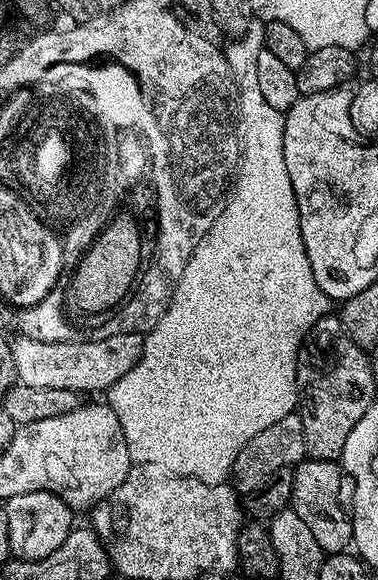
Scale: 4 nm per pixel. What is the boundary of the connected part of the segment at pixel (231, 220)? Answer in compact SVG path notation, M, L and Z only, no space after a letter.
M237 48L224 49L227 58L227 66L235 77L235 104L239 109L239 136L243 141L241 149L241 167L235 177L235 187L219 214L215 223L209 225L205 236L195 246L186 264L186 269L179 278L179 282L173 287L173 299L170 300L165 312L159 318L159 322L148 332L144 333L145 345L143 354L119 382L115 382L107 390L107 403L115 410L119 418L119 426L123 426L123 438L127 438L127 450L133 464L150 464L151 466L163 466L163 470L174 472L177 476L190 476L196 480L202 480L208 484L219 484L230 479L235 458L239 458L239 450L255 438L255 434L263 434L267 426L275 426L279 418L287 418L294 415L299 404L297 391L297 351L301 349L301 343L305 336L330 311L331 301L329 297L319 290L315 282L315 274L311 270L311 262L307 258L307 250L303 242L303 234L299 224L299 206L295 202L295 190L291 186L291 178L287 174L287 162L283 162L283 126L285 117L275 106L267 106L263 94L257 89L257 83L253 80L252 67L241 68L241 52Z

